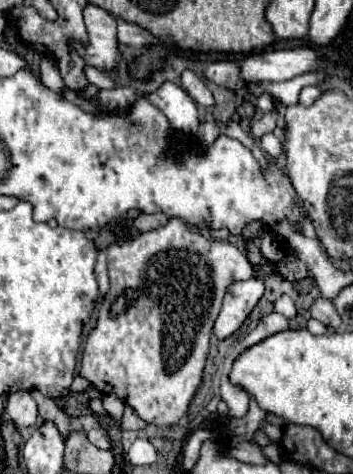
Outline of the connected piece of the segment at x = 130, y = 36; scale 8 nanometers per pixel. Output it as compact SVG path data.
M117 19L117 41L121 45L131 45L131 47L147 47L153 43L153 35L147 33L143 27L127 23L123 19Z

